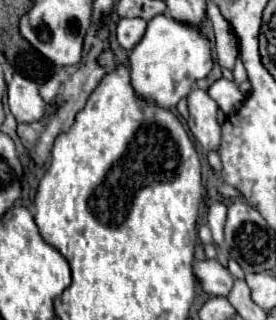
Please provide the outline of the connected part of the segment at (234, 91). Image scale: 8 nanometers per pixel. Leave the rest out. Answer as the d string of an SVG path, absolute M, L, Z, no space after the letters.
M218 79L210 85L208 89L208 95L218 103L218 107L226 113L226 115L232 115L236 113L236 109L240 109L242 101L244 101L244 95L240 91L240 87L234 83L234 81L228 81L228 79Z

